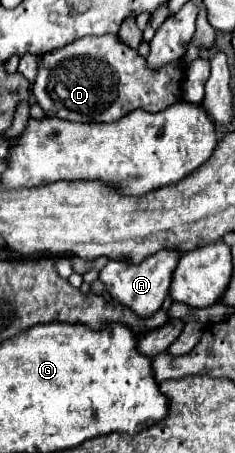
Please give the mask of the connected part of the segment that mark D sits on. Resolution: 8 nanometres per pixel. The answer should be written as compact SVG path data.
M98 35L98 37L82 37L62 49L56 49L44 55L38 63L38 77L32 85L32 95L36 103L44 109L46 115L66 119L66 121L94 121L94 123L112 123L122 119L134 109L146 111L162 111L168 105L174 105L182 99L182 83L184 71L182 63L174 61L164 65L160 71L150 71L146 67L146 59L138 55L136 49L124 45L116 35Z

